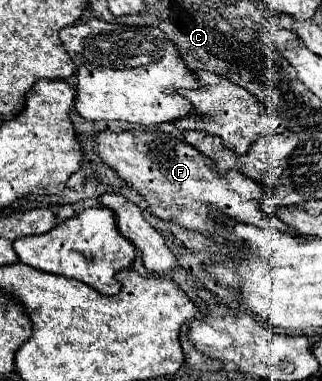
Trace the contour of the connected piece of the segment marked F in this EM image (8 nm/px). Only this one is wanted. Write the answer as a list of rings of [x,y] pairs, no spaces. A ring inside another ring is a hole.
[[[102,131],[96,135],[94,141],[94,151],[98,153],[98,159],[108,165],[112,171],[116,171],[120,175],[120,179],[124,179],[138,195],[148,197],[152,201],[148,201],[152,213],[160,219],[166,221],[174,221],[186,229],[198,231],[198,233],[208,233],[208,235],[216,235],[222,239],[228,239],[230,235],[220,229],[218,225],[212,223],[210,215],[208,215],[208,207],[212,205],[218,211],[222,211],[224,215],[240,221],[240,223],[248,223],[254,227],[268,227],[268,229],[286,229],[288,233],[300,235],[296,229],[288,227],[286,223],[282,223],[280,219],[276,219],[276,215],[272,213],[264,213],[262,205],[260,205],[260,197],[264,193],[264,189],[248,179],[246,175],[242,175],[240,171],[224,171],[220,173],[214,163],[206,161],[202,157],[200,151],[196,151],[194,147],[186,145],[182,139],[170,135],[170,133],[162,133],[162,131]],[[182,207],[182,215],[174,215],[178,209]]]

